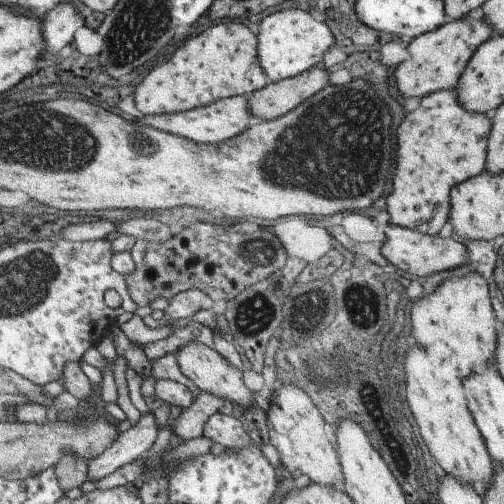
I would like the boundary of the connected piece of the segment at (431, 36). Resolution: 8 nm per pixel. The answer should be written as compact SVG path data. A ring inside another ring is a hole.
M478 8L463 19L449 20L440 28L413 38L407 44L410 58L401 62L394 72L400 94L404 98L422 98L438 91L454 91L475 50L492 35L493 30L483 21Z

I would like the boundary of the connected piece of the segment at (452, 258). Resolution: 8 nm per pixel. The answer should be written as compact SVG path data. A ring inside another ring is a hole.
M386 225L388 240L383 243L381 253L384 258L391 262L402 272L410 272L414 276L419 276L420 280L436 273L446 273L452 275L458 273L459 268L469 262L469 252L464 242L457 242L454 238L433 237L414 229Z

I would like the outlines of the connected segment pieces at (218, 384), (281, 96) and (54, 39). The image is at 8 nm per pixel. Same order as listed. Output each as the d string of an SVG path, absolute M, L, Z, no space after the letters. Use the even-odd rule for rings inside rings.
M190 341L182 346L178 354L180 368L187 377L206 393L212 393L220 398L242 406L244 410L252 409L257 405L256 392L244 382L244 370L235 365L229 358L226 358L214 346L206 346L204 343Z
M312 67L294 78L270 82L266 88L249 96L253 116L273 121L298 109L327 85L329 72L322 67Z
M63 2L44 16L45 35L49 46L49 52L44 59L54 58L68 44L74 45L77 30L86 24L87 13L88 11L80 12L73 3Z

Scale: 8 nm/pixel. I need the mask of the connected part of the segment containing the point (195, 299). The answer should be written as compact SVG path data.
M190 289L184 291L170 301L170 306L165 314L166 322L174 320L174 318L192 319L196 312L210 310L214 308L214 304L216 301L205 290Z

